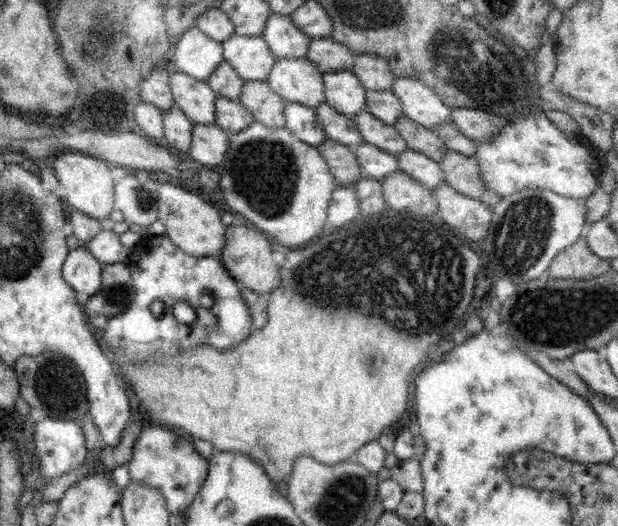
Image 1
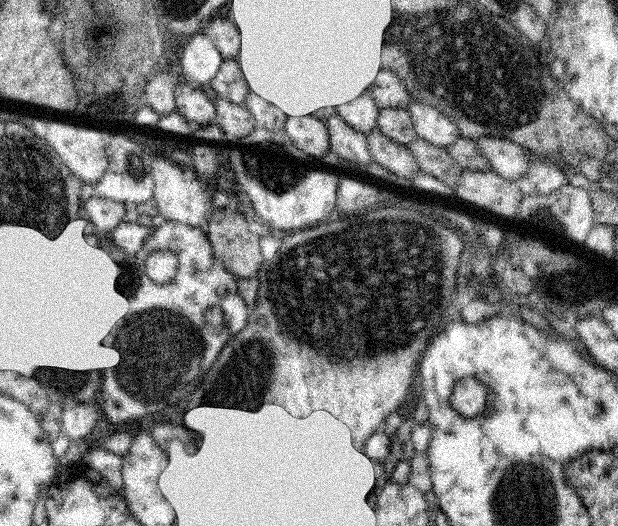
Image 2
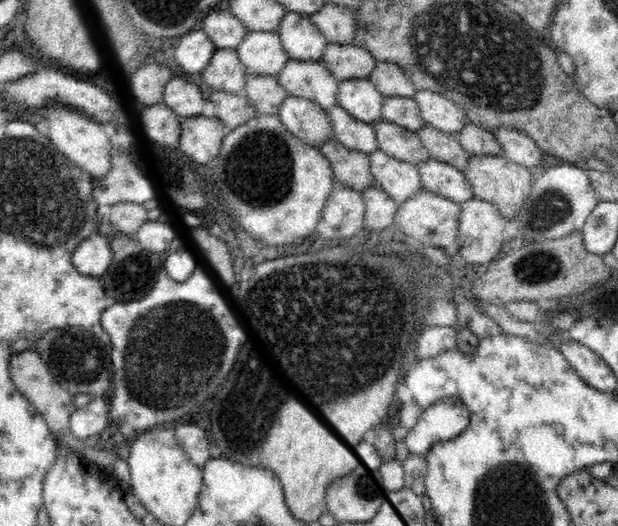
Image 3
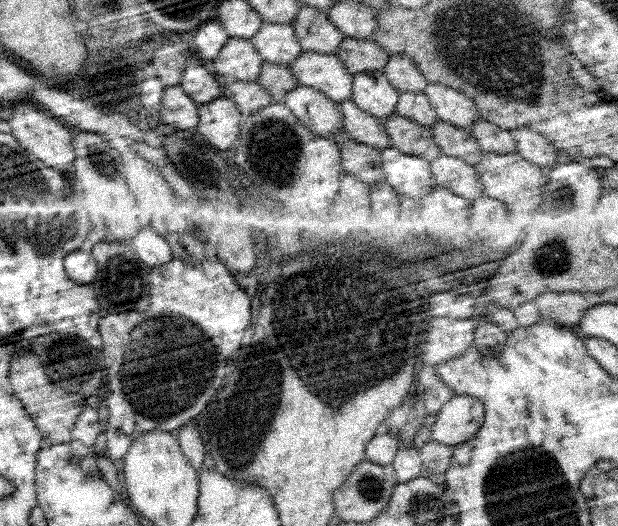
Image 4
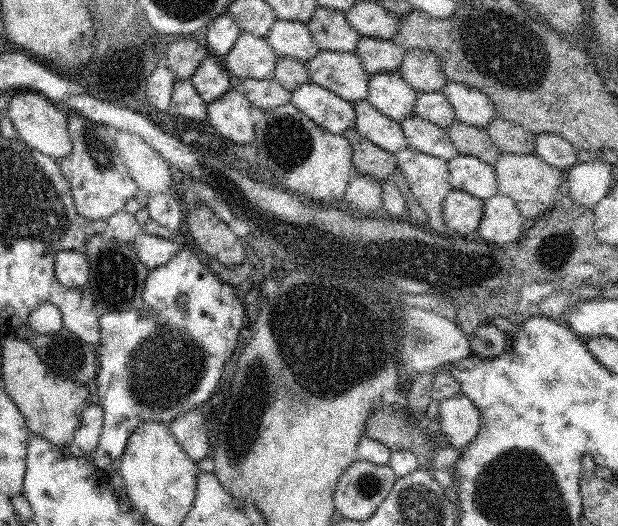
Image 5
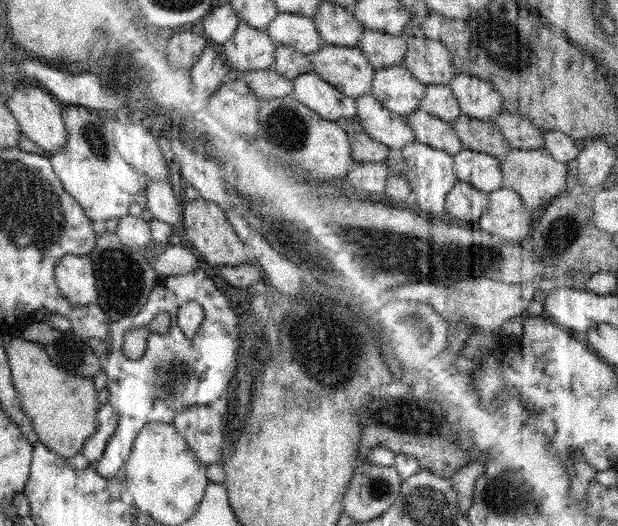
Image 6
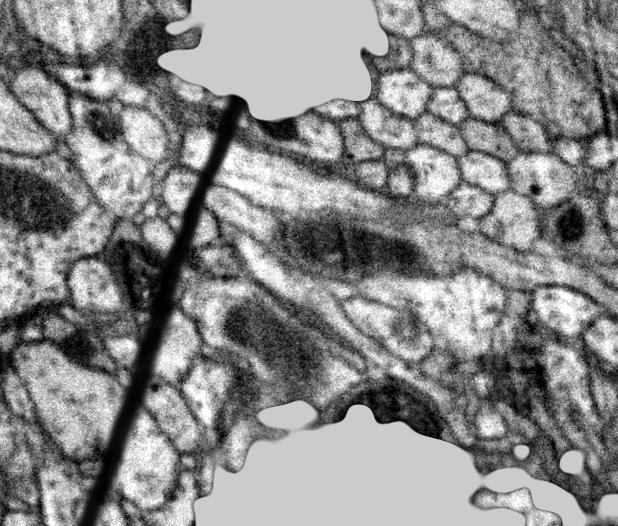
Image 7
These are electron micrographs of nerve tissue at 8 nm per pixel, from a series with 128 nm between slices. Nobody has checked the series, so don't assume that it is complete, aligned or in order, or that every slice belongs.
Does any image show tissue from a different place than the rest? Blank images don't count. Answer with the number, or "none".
none

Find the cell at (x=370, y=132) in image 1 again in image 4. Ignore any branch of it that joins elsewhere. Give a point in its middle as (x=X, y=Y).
(x=407, y=137)

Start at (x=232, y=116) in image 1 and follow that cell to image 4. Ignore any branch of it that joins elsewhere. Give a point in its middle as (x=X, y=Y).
(x=250, y=97)

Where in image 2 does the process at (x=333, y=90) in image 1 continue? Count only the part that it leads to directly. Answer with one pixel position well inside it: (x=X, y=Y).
(x=355, y=106)

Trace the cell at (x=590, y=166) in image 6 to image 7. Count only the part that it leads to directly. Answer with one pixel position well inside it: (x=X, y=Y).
(x=603, y=150)

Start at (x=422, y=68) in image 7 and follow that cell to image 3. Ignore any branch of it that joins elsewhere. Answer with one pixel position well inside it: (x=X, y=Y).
(x=387, y=79)

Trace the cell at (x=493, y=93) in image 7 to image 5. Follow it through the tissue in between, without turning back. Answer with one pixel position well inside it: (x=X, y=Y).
(x=473, y=108)

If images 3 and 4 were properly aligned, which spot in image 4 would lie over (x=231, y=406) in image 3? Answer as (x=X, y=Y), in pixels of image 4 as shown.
(x=221, y=415)

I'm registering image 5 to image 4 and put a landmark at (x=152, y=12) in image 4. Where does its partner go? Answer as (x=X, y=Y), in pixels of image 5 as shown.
(x=158, y=12)

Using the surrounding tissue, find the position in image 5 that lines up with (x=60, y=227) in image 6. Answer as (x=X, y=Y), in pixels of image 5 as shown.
(x=55, y=221)

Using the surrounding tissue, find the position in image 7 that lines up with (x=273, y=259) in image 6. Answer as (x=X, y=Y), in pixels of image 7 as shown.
(x=251, y=248)

